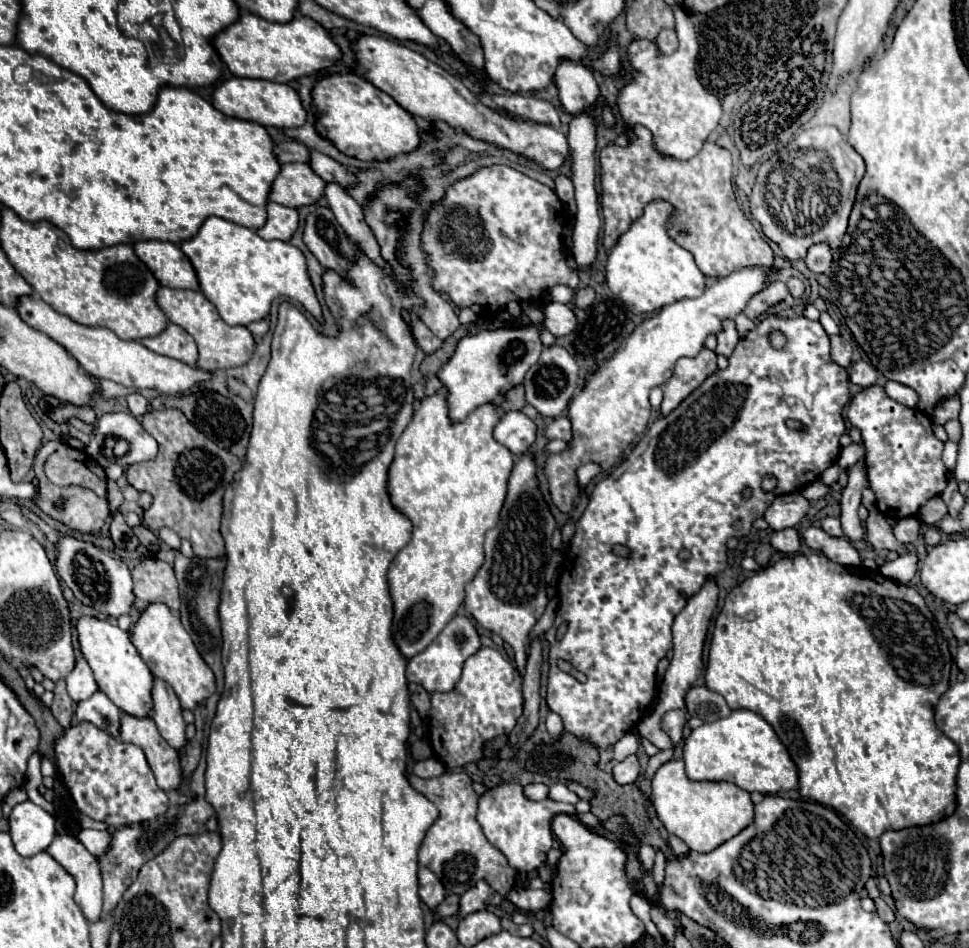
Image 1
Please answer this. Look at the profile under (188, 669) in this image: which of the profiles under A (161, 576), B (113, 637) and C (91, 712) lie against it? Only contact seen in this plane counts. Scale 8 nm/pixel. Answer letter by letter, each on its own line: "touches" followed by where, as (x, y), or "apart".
A: touches (164, 605)
B: touches (141, 657)
C: apart

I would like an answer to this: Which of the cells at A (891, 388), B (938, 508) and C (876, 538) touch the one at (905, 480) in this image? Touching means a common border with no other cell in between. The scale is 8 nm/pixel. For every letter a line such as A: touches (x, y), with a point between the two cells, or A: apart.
A: touches (897, 401)
B: touches (926, 502)
C: touches (882, 512)

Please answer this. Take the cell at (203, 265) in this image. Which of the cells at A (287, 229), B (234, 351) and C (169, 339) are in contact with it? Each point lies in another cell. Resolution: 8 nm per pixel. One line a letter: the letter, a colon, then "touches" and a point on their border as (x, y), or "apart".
A: touches (271, 239)
B: touches (218, 312)
C: apart

